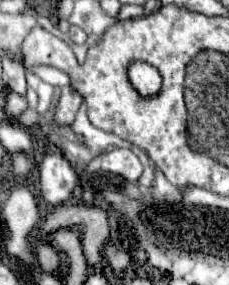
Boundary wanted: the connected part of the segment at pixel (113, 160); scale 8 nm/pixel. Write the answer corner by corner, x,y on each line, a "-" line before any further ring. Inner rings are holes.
113,148
107,154
103,154
101,168
105,172
119,174
119,176
131,180
131,182
135,182
143,172
143,166
141,166
137,154
129,148

